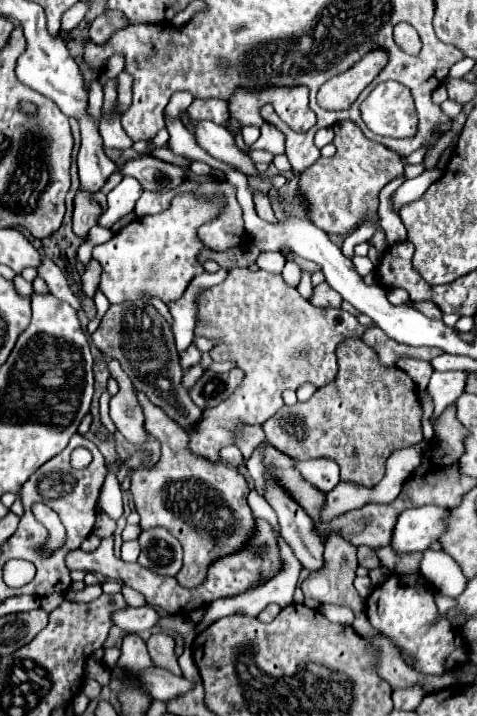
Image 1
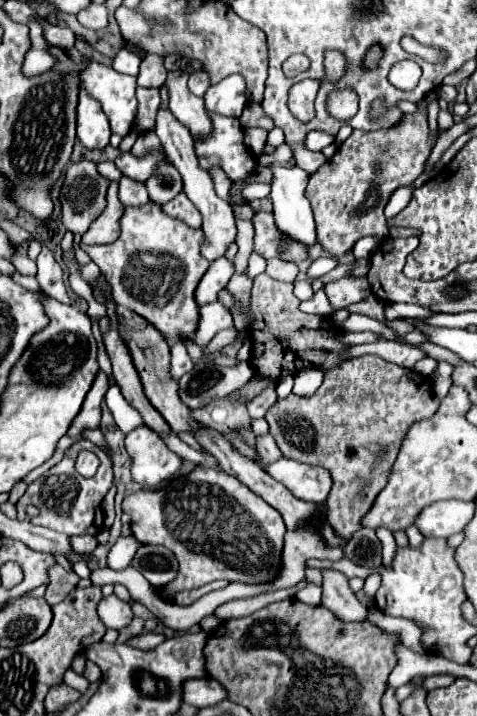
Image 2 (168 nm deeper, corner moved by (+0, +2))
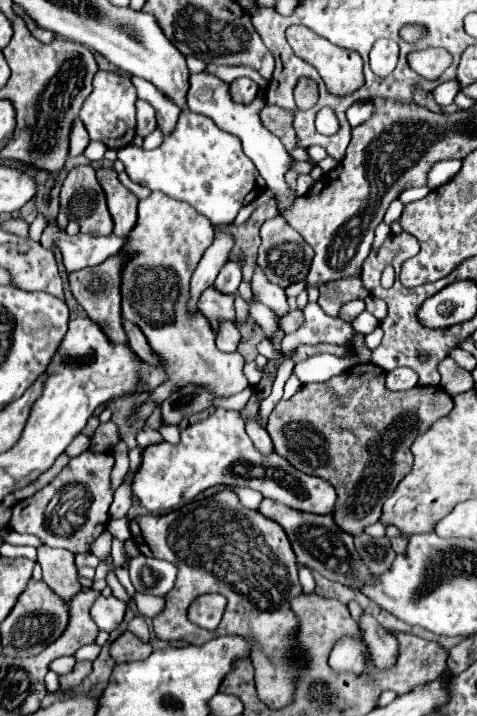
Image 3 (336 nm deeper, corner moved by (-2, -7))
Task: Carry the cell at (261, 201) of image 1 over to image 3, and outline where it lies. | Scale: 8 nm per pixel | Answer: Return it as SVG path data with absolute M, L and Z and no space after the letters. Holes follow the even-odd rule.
M278 214L276 218L268 220L262 230L260 230L260 236L262 236L262 244L260 244L260 250L258 250L258 266L264 270L266 278L274 284L278 284L280 288L288 288L290 284L296 284L296 282L304 282L306 280L306 274L310 270L310 262L312 262L312 256L314 256L314 250L310 248L310 244L304 242L302 236L298 236L298 252L296 252L296 230L290 228L290 224Z

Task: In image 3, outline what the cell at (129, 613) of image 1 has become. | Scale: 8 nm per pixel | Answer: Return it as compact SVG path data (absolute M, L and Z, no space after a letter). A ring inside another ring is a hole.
M98 596L98 600L94 602L94 606L90 608L90 616L92 620L98 624L100 630L106 630L106 632L112 632L124 618L124 610L126 610L126 604L114 596L106 598L106 596Z

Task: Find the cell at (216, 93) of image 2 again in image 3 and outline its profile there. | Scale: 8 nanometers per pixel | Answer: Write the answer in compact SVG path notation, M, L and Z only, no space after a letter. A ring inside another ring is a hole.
M236 78L230 84L230 94L240 104L250 104L256 96L256 90L258 90L258 86L250 78Z

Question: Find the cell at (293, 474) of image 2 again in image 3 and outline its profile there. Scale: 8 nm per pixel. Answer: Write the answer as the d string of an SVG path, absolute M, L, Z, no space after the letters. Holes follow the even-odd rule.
M216 408L210 418L184 428L178 446L168 442L148 446L142 452L142 464L136 472L132 492L148 512L166 514L186 506L206 488L234 484L248 486L264 498L310 514L330 514L338 498L334 486L326 480L298 472L276 452L260 454L244 430L240 412L224 408Z

